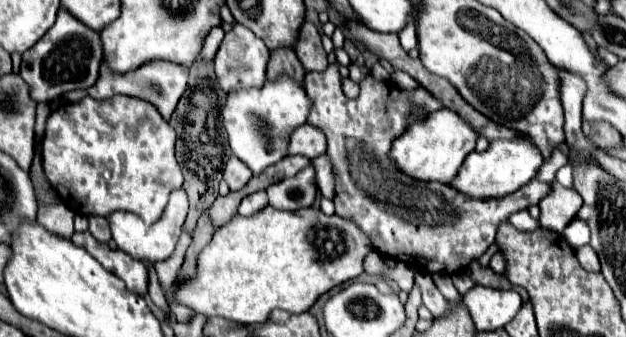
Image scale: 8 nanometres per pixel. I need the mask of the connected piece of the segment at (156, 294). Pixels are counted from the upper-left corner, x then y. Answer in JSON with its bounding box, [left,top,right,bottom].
[148,263,170,315]

